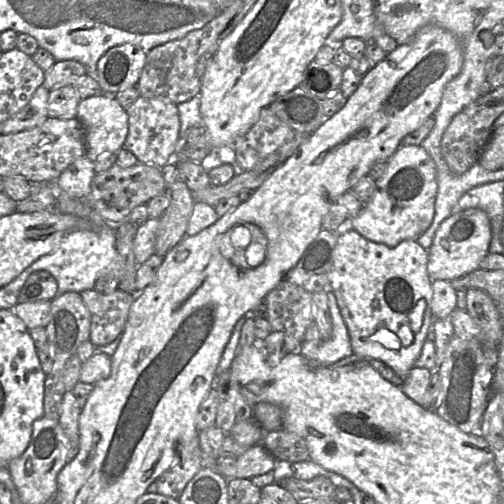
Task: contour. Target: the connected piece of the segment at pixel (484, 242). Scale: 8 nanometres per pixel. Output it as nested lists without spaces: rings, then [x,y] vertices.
[[[470,208],[446,218],[435,232],[428,249],[428,274],[432,280],[451,281],[480,268],[483,258],[490,252],[492,227],[487,213],[479,208]]]

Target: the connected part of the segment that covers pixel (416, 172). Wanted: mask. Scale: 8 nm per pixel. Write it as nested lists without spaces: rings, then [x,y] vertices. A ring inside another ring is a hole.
[[[401,144],[387,161],[387,168],[377,181],[376,191],[362,210],[345,225],[363,237],[376,243],[393,247],[404,240],[417,240],[432,224],[435,215],[435,200],[438,191],[437,171],[429,153],[420,145]]]

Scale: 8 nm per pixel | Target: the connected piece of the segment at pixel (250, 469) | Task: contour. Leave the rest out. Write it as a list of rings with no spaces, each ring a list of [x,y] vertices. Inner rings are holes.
[[[263,444],[248,448],[237,458],[236,473],[233,478],[251,479],[255,476],[272,472],[276,459]]]

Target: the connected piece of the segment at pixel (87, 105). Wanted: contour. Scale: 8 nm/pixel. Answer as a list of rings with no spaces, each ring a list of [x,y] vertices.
[[[102,93],[81,99],[77,119],[84,128],[85,156],[91,161],[123,148],[128,134],[128,115],[114,96]]]

